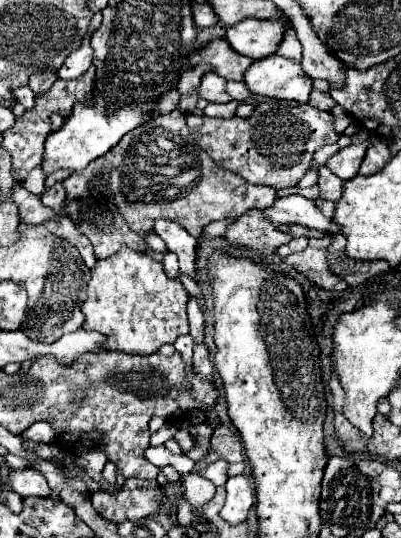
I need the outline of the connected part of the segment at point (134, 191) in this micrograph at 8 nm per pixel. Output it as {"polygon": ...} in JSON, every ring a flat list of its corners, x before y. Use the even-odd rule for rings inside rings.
{"polygon":[[174,110,170,114,158,114,144,126,138,126,136,130,128,132,108,154,92,160,84,170,72,172,62,184,70,200,84,196,106,196,114,200,120,214,126,218,128,226,140,236,152,230,152,222,156,218,168,218,184,226,192,236,200,238,202,228,206,224,222,218,238,218,250,208,264,210,272,206,272,202,276,202,278,198,278,188,248,184,238,174,228,172,222,166,216,166,216,162,212,162,212,158,208,158,208,154,200,150,198,144,192,140,186,126,186,116,180,110]]}

